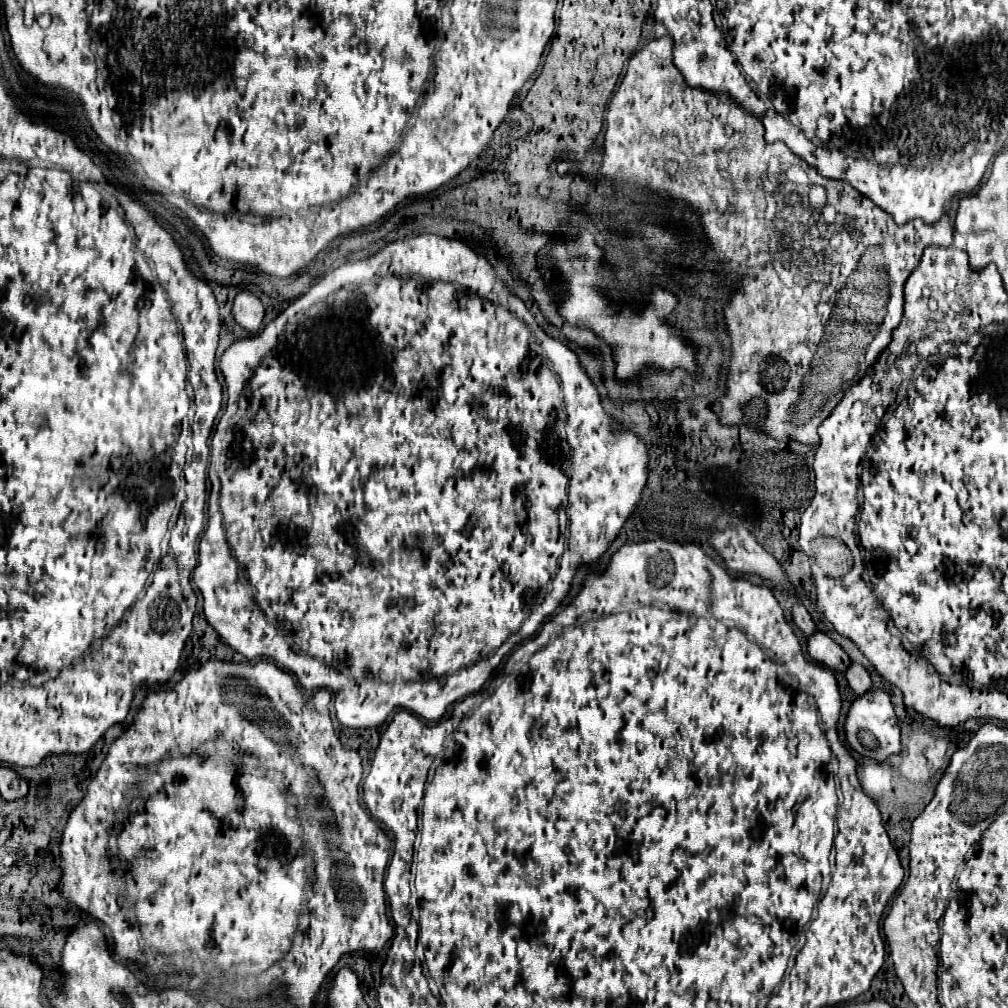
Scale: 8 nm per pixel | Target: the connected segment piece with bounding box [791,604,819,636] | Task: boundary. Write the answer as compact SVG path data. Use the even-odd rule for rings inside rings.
M795 604L795 606L791 608L791 614L793 614L795 624L797 624L797 626L807 634L807 636L813 636L813 634L817 634L817 632L819 632L817 624L813 622L811 614L807 612L807 608L805 608L803 604Z

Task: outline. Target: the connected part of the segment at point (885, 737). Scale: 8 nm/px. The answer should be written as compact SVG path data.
M881 688L869 690L861 698L857 698L847 714L845 720L845 736L853 750L857 750L861 756L867 756L875 762L885 762L889 756L901 752L901 740L899 740L899 724L893 710L893 704L889 700L889 694Z

